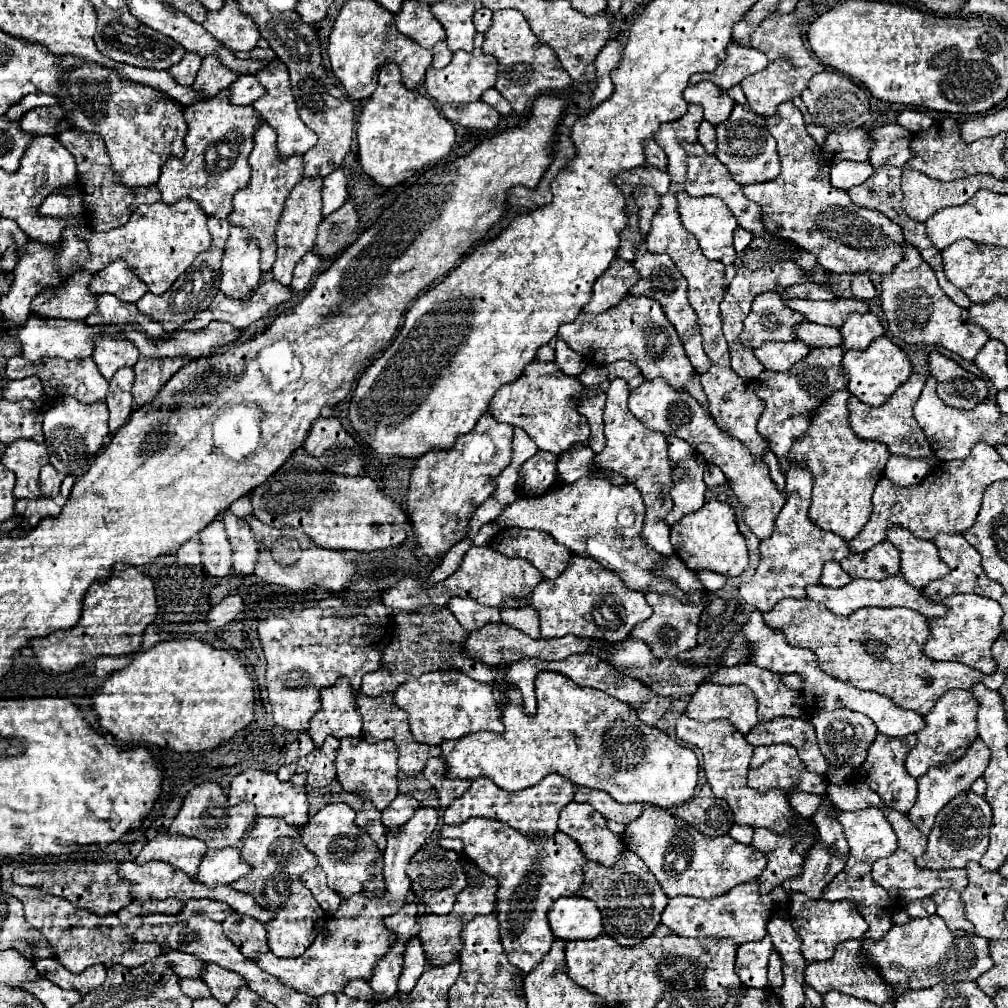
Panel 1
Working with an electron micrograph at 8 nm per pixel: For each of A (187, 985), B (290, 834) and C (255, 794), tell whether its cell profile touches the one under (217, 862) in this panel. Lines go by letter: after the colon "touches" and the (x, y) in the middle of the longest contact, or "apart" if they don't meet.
A: apart
B: touches (244, 863)
C: apart

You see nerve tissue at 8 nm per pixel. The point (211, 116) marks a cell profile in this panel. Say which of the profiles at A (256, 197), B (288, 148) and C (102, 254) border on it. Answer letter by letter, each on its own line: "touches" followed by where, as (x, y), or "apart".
A: touches (250, 170)
B: touches (258, 112)
C: touches (191, 200)

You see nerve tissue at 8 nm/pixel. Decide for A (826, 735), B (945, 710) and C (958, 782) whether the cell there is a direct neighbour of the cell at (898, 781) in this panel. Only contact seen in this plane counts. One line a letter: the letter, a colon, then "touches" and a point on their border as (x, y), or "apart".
A: touches (867, 754)
B: touches (907, 757)
C: touches (915, 799)

